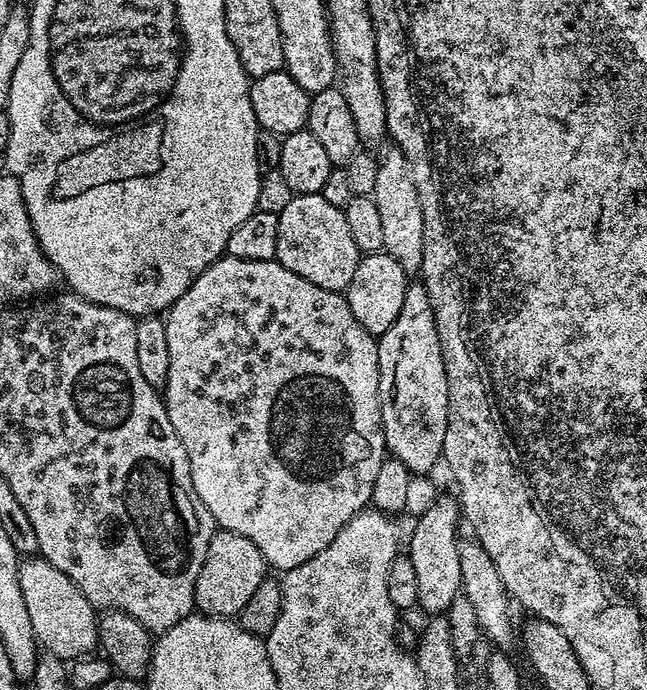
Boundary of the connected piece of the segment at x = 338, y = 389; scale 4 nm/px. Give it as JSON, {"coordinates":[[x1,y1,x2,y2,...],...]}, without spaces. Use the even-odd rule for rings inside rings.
{"coordinates":[[227,254,221,256,219,260,209,266,186,290,186,294,182,294,182,298,178,298,172,303,171,308,163,317,163,321,166,326,166,343,170,350,170,374,162,389,162,399,164,408,168,411,170,426,174,426,182,446,186,446,186,458,190,458,190,478,198,498,204,503,206,510,210,510,217,529,242,534,242,538,250,538,250,542,254,542,254,546,258,546,258,550,262,550,262,558,268,563,269,569,280,568,281,573,286,573,294,566,302,566,302,562,310,562,310,558,314,558,314,554,322,554,322,550,326,550,326,546,330,546,330,542,334,542,338,530,342,530,342,526,346,526,346,522,350,522,350,518,354,518,359,512,365,511,371,505,374,477,378,475,378,469,382,467,382,462,386,458,384,431,382,430,382,410,380,409,377,337,371,336,366,330,362,330,358,318,354,318,354,314,350,314,347,295,322,290,322,286,314,286,314,282,306,282,306,278,298,278,298,274,294,274,294,270,286,270,286,266,279,264,276,259,247,260,246,258,234,258]]}

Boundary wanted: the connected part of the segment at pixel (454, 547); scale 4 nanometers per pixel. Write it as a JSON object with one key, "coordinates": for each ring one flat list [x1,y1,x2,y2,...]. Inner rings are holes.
{"coordinates":[[439,495,434,506,430,506,426,513,415,519,414,530,410,538,410,548,407,547,407,555,410,556,414,564,414,570,417,571,418,581,418,606,420,610,424,610,427,615,441,615,447,613,447,610,453,602,454,598,461,593,462,576,460,570,460,537,456,532,456,524,460,521,460,510,457,501,452,497]]}

